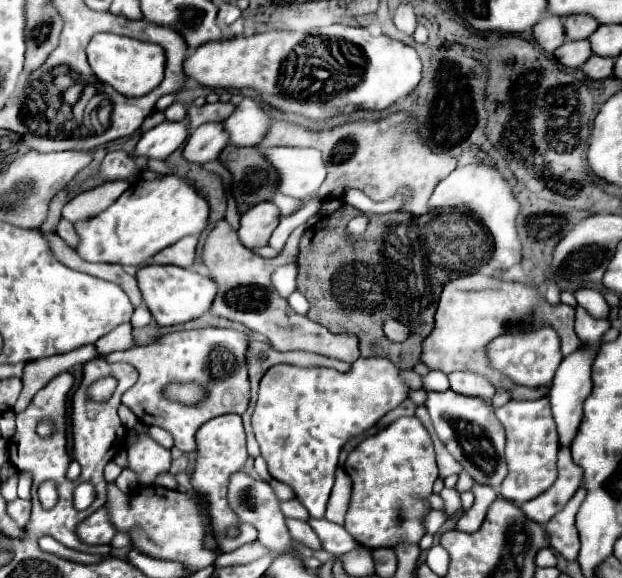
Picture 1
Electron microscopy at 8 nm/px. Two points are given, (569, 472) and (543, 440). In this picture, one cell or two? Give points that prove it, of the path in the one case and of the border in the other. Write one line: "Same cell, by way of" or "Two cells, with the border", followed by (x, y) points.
Two cells, with the border (519, 505), (547, 492), (548, 488), (551, 488), (552, 484), (556, 483), (558, 479), (557, 455), (561, 447)

